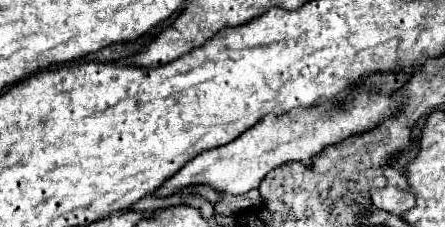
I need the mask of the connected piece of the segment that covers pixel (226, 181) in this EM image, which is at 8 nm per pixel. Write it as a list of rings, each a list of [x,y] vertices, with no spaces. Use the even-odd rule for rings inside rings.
[[[355,87],[351,91],[355,93],[355,99],[347,109],[341,111],[337,111],[333,103],[323,101],[323,105],[317,103],[315,109],[293,109],[293,113],[287,113],[287,117],[263,117],[263,121],[259,121],[255,129],[243,133],[239,141],[223,145],[223,149],[203,151],[197,157],[193,157],[183,169],[179,169],[179,173],[175,173],[163,187],[155,191],[155,197],[169,197],[195,185],[207,185],[215,191],[229,195],[247,193],[251,189],[257,189],[261,179],[271,169],[287,161],[309,161],[309,157],[319,153],[323,147],[339,143],[361,129],[371,129],[371,125],[375,125],[379,117],[391,113],[391,105],[399,105],[395,93],[367,93],[355,91]]]

